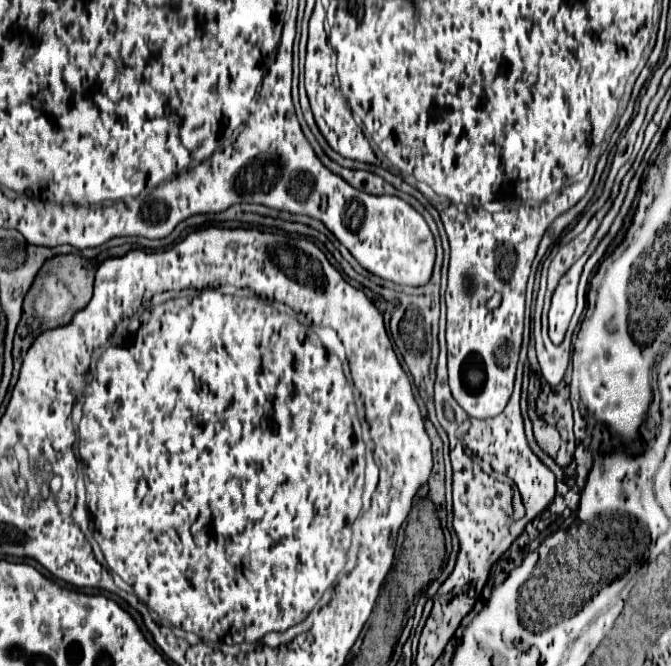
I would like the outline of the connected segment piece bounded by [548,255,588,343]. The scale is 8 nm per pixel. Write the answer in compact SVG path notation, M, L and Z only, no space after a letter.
M588 255L580 257L570 271L560 279L554 295L552 295L552 307L550 307L550 339L552 343L562 343L564 333L568 329L568 323L572 319L574 307L576 307L576 289L578 289L578 279L582 273L582 267L586 263Z

